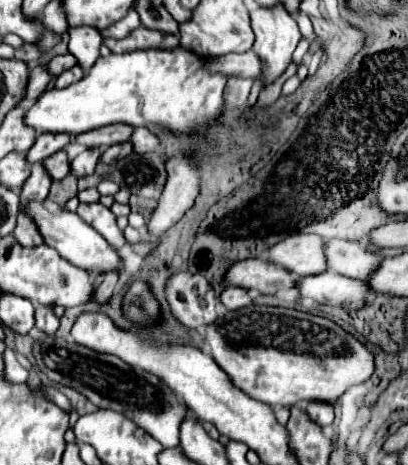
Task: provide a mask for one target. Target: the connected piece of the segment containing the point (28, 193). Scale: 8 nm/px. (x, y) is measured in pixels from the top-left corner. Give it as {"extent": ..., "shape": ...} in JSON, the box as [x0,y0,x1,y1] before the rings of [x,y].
{"extent":[20,162,52,202],"shape":[[[36,162],[36,164],[32,164],[32,174],[24,182],[20,196],[26,202],[28,200],[44,200],[48,196],[50,184],[52,184],[52,178],[48,176],[48,172],[44,172],[44,164]]]}

